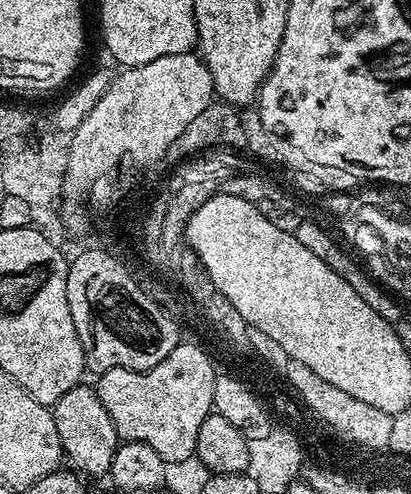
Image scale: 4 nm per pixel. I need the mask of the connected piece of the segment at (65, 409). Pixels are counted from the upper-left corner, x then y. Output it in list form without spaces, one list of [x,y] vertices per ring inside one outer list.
[[[88,384],[71,388],[67,396],[59,396],[59,400],[51,409],[55,420],[55,432],[59,432],[61,453],[68,461],[69,458],[73,461],[72,469],[82,475],[108,475],[119,439],[115,424],[111,416],[107,416],[107,408],[103,408],[96,389]]]

